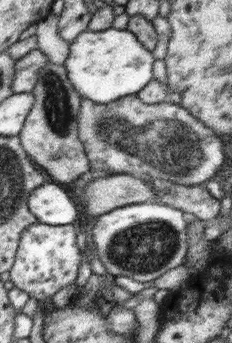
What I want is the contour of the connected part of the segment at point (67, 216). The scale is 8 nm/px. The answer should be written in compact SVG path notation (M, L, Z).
M45 183L35 189L29 197L28 205L38 221L47 225L77 224L79 209L71 195L61 187L61 183Z

